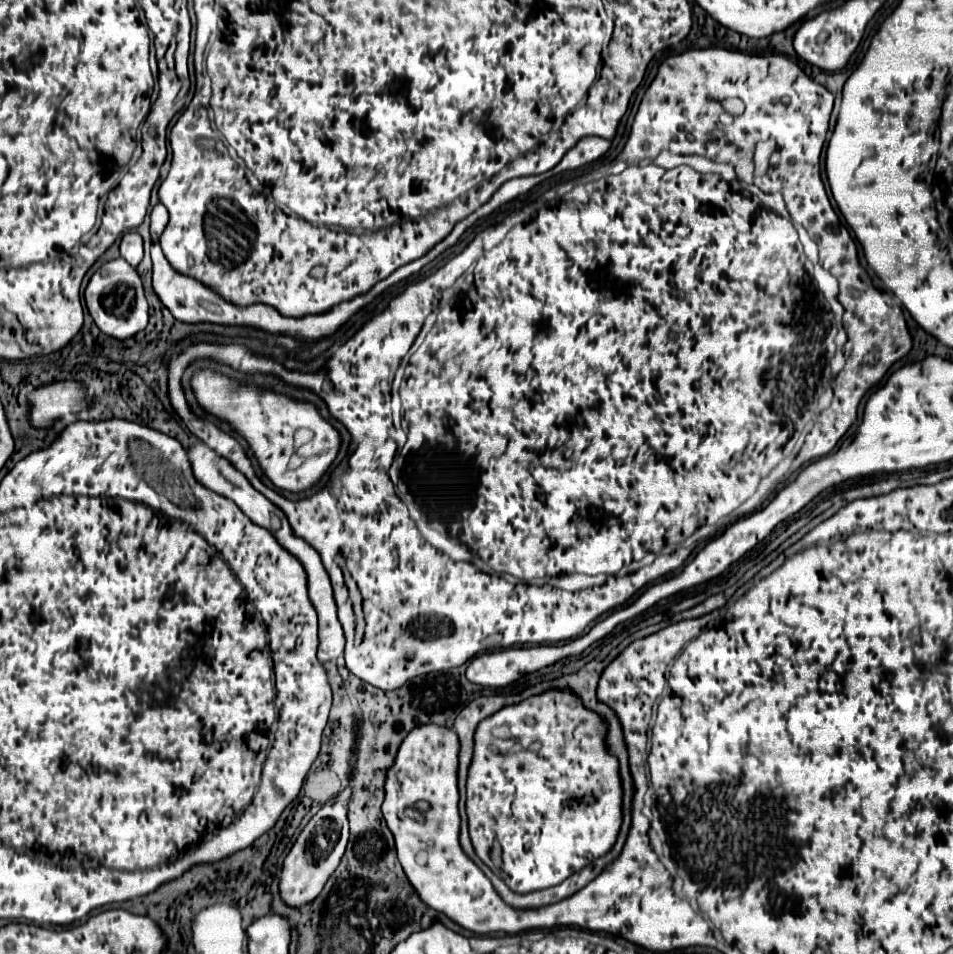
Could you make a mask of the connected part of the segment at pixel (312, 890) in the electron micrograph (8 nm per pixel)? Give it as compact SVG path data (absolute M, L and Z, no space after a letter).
M335 802L335 804L323 806L311 818L311 822L303 828L303 832L299 834L297 842L293 844L289 856L285 858L281 884L279 884L279 892L281 892L281 898L285 900L285 904L301 906L301 904L307 904L309 900L313 900L321 892L321 888L327 884L331 874L337 870L337 866L345 854L347 842L349 842L347 804Z

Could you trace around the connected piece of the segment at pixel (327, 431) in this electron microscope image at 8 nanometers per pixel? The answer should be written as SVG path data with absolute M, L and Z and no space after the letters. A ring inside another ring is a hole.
M211 370L197 372L191 382L199 404L209 414L229 422L249 442L263 472L277 488L287 492L307 490L327 472L327 468L335 460L341 438L337 430L321 418L313 404L297 402L255 386L245 386ZM299 430L311 432L311 438L301 446L295 442L295 434Z

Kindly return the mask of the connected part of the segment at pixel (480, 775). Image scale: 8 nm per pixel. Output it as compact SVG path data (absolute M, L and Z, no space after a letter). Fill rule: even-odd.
M549 690L531 696L483 720L475 732L475 752L469 766L467 816L471 820L469 830L473 842L493 844L493 840L497 840L501 844L501 876L517 894L557 886L565 876L571 876L591 860L609 852L621 826L621 780L617 758L605 750L603 720L595 712L585 710L581 700L569 690ZM497 726L511 730L517 748L509 752L497 750L499 738L491 734ZM533 742L539 742L541 748L531 750Z

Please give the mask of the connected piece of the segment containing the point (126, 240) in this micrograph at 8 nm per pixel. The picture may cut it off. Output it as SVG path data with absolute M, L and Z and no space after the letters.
M127 232L121 240L121 256L131 264L137 266L143 260L143 238L137 232Z

